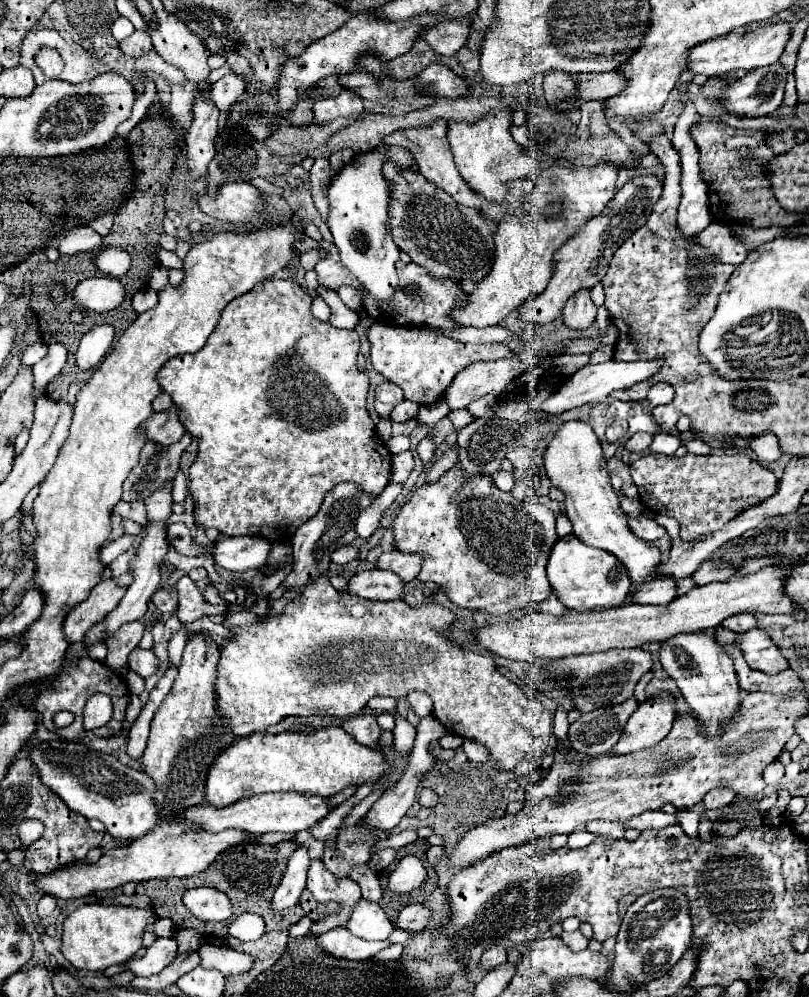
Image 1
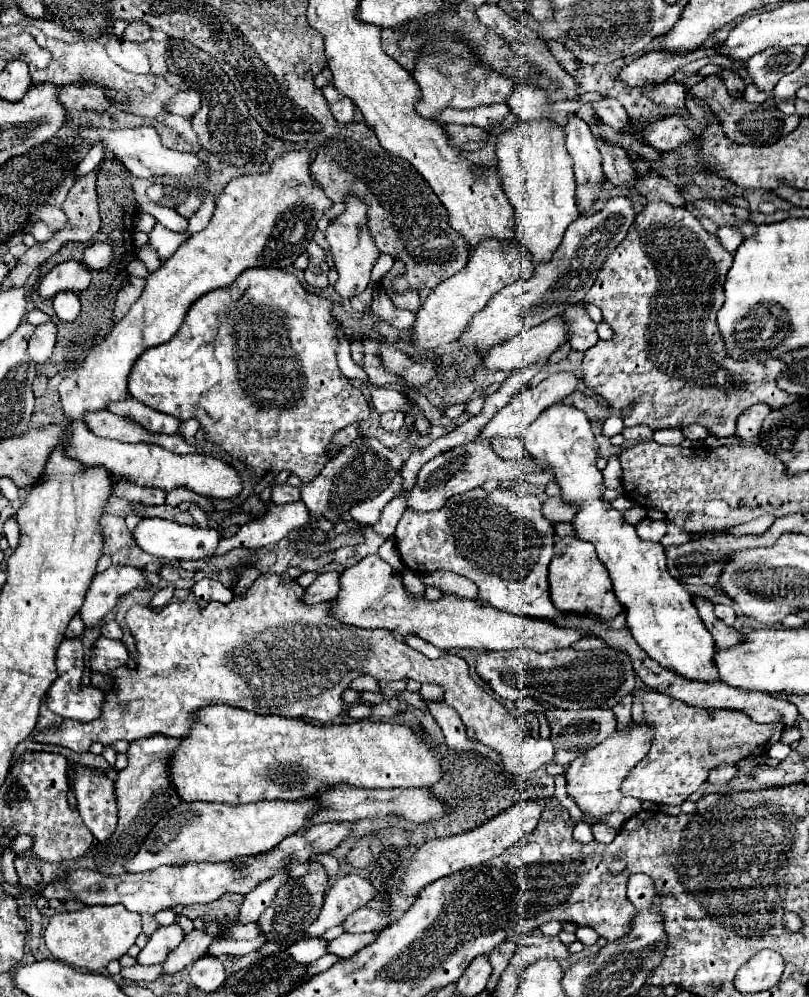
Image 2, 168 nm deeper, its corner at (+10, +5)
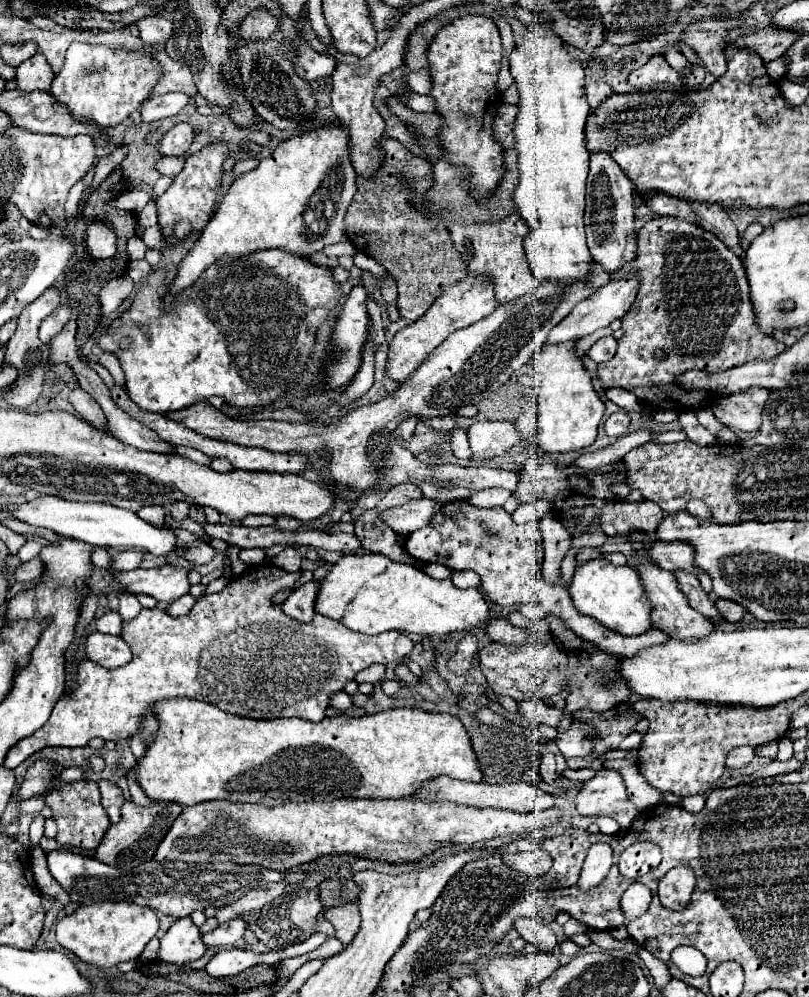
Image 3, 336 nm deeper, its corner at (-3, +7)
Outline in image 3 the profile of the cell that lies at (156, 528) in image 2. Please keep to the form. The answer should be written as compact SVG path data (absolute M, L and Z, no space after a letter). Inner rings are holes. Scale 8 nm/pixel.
M38 497L34 501L10 503L8 511L18 521L26 521L32 527L46 527L66 539L76 539L82 543L90 543L94 547L138 547L150 551L152 555L166 555L174 549L176 537L168 525L154 527L142 521L134 511L120 509L108 503L78 503L66 501L60 497Z

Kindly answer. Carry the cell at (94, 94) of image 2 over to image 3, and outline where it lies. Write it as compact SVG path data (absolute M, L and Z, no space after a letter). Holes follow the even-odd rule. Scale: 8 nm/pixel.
M72 43L66 51L64 67L50 85L50 95L78 121L94 123L100 129L110 131L138 111L162 75L164 69L152 57L150 47L134 51L126 47Z

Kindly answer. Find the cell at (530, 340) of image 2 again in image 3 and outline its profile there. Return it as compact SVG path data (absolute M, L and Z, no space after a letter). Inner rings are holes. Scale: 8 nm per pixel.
M630 273L628 277L622 277L622 279L610 279L606 285L602 285L596 293L592 293L590 297L586 297L584 301L580 301L568 317L564 317L560 321L560 325L556 325L550 335L548 335L548 343L562 343L562 341L570 341L570 339L582 339L584 335L596 331L596 329L602 329L602 327L608 327L614 319L622 319L626 315L626 311L630 309L630 305L634 303L636 299L636 293L638 293L638 285L640 285L640 279L636 273Z

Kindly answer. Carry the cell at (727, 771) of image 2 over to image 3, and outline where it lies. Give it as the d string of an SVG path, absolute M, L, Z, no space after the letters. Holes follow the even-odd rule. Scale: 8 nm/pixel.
M750 745L736 747L736 749L732 749L728 753L726 767L728 769L742 769L742 767L746 767L752 761L752 757L754 757L754 747L750 747Z

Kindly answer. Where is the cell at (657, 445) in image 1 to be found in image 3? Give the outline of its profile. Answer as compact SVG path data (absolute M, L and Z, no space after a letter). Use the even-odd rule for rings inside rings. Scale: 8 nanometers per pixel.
M684 411L678 421L680 421L680 425L682 425L682 431L684 431L684 433L688 435L688 439L692 439L694 443L700 443L700 445L712 445L712 443L716 443L716 437L698 423L694 411Z

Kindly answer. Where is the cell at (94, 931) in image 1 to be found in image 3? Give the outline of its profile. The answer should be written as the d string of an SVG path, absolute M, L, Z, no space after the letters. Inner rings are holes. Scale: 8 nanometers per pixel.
M94 903L82 905L56 925L56 941L72 951L80 961L96 967L114 967L120 961L138 959L146 943L158 931L158 917L150 907L134 903Z

